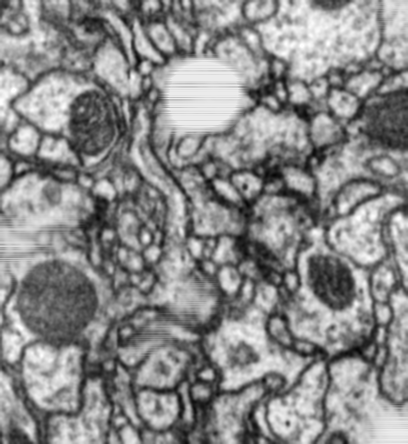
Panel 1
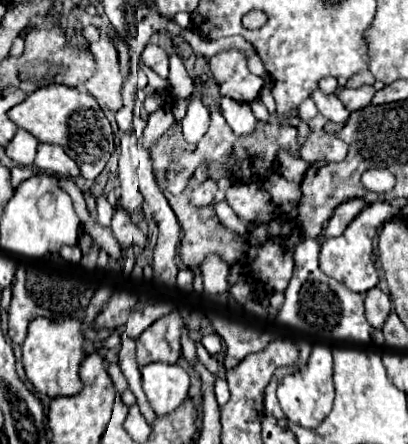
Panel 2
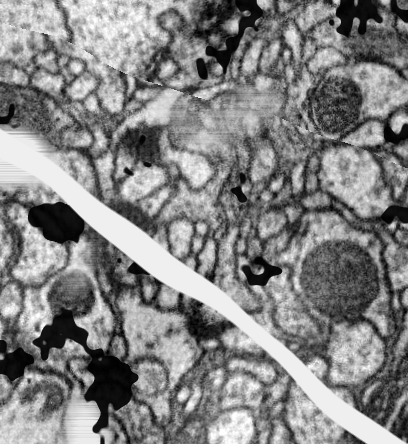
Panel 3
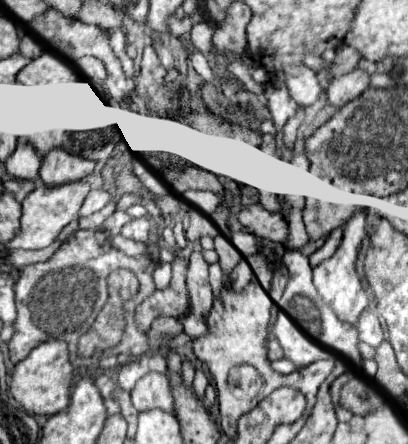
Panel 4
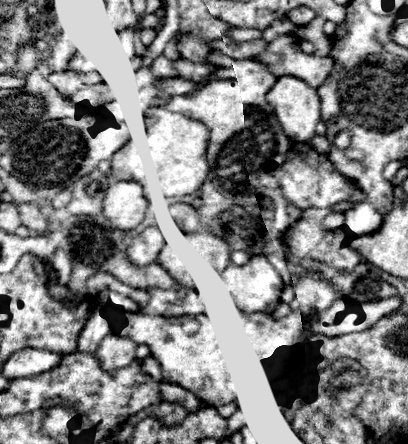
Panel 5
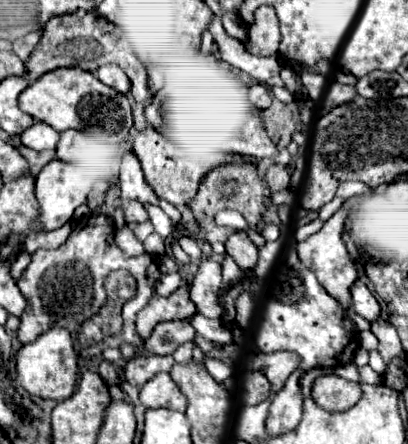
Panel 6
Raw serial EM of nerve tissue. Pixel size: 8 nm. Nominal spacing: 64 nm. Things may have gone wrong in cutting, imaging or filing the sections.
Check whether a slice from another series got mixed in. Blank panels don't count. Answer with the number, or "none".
5

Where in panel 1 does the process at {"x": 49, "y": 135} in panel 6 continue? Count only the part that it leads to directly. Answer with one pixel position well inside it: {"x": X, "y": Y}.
{"x": 26, "y": 141}

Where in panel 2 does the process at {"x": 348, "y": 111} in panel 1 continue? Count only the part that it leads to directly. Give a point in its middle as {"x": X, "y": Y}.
{"x": 330, "y": 106}

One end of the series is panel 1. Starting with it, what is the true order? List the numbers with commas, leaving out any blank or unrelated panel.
1, 2, 3, 4, 6

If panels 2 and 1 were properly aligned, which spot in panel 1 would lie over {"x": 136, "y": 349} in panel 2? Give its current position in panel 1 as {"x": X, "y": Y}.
{"x": 129, "y": 376}

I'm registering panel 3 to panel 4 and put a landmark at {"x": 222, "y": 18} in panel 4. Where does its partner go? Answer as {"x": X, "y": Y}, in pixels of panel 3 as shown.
{"x": 192, "y": 21}

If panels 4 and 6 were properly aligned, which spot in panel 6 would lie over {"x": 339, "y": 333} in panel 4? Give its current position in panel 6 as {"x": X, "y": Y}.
{"x": 330, "y": 300}

